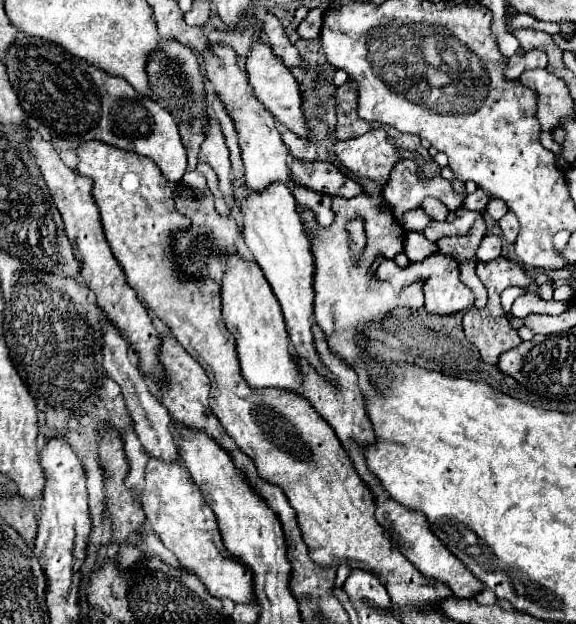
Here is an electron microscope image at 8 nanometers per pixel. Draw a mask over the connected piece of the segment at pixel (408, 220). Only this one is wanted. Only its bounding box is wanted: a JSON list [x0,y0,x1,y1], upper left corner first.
[403,208,431,232]

